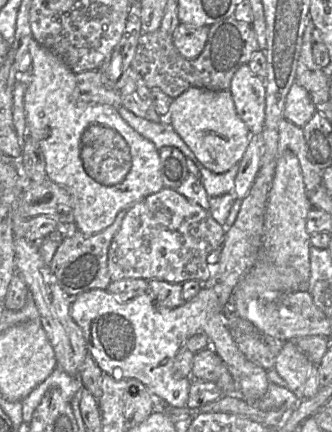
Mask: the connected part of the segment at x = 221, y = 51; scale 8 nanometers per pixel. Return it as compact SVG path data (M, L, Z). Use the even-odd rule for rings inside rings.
M233 16L209 27L207 43L195 59L184 58L176 49L172 35L163 30L142 33L132 60L132 68L143 78L149 89L159 88L175 99L189 88L210 91L229 90L236 71L247 64L261 50L251 25L237 21Z

